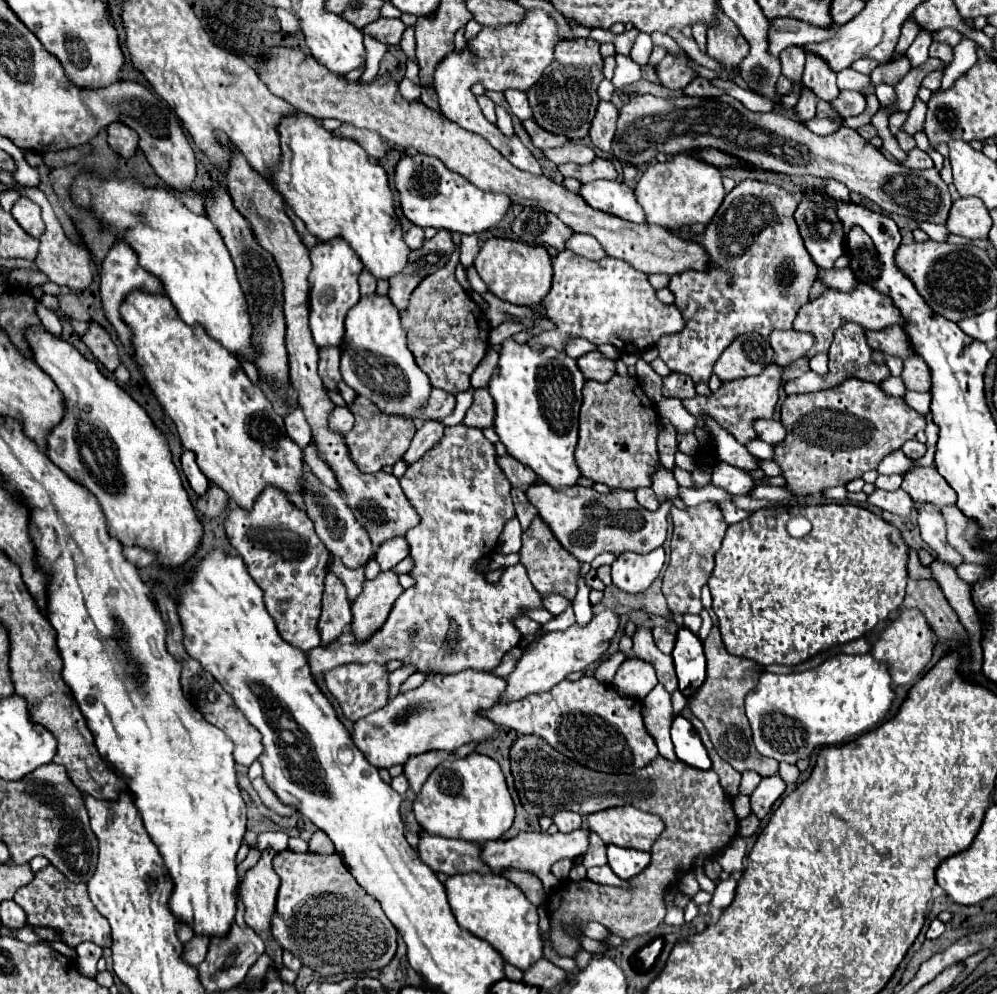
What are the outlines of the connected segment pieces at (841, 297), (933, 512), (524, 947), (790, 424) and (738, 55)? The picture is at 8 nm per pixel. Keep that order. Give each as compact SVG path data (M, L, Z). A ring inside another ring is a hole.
M860 282L850 292L836 292L836 290L830 288L822 296L818 296L816 300L804 304L798 310L798 316L796 316L796 322L794 322L794 330L812 332L816 336L816 346L812 346L812 350L808 352L808 356L814 356L818 352L828 352L836 328L844 326L846 322L856 322L864 330L880 330L880 328L890 326L890 324L902 324L900 322L900 312L892 306L892 302L888 302L888 298L884 298L884 294L872 290L870 284Z
M924 502L924 504L916 506L916 518L920 524L922 540L926 540L926 544L938 554L938 560L942 560L954 568L960 566L964 562L962 556L946 540L944 514L932 502Z
M460 874L450 876L444 886L448 892L450 908L460 928L490 942L508 964L520 970L528 970L544 956L544 940L538 926L538 908L508 878L500 874Z
M846 378L842 384L808 392L808 394L792 394L782 404L782 426L786 428L784 442L774 444L774 462L782 468L782 478L786 480L784 488L794 498L806 498L810 494L822 494L832 486L846 486L854 478L862 478L864 472L874 470L878 462L898 450L906 440L926 442L924 436L924 416L912 410L904 398L894 398L884 394L874 382L866 382L860 378Z
M724 16L724 26L720 26L720 30L708 30L708 56L720 64L738 68L748 52L748 40L744 40L728 16Z

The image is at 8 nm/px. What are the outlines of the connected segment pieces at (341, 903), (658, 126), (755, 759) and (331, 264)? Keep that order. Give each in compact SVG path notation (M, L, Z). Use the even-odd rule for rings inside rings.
M282 850L274 856L272 864L280 876L280 890L276 898L276 912L270 922L270 932L282 950L296 954L304 966L316 970L324 978L342 972L366 972L384 968L392 960L398 938L396 928L386 918L380 904L368 896L364 888L360 888L338 854L322 856L312 852L298 854L292 850Z
M652 94L636 96L632 98L622 110L618 118L618 130L616 138L612 140L612 154L618 160L630 162L634 166L642 166L658 152L664 154L682 154L682 152L692 152L694 148L720 148L728 150L730 154L736 154L738 158L748 160L760 170L776 172L776 174L788 174L788 176L818 176L818 178L834 178L838 182L844 182L850 192L858 192L864 198L876 202L882 210L900 214L906 218L916 218L916 220L926 220L934 224L946 224L948 212L950 212L950 192L946 182L940 178L936 168L930 170L912 170L900 164L900 162L890 162L880 150L870 146L854 128L842 126L838 132L830 136L816 136L810 132L806 126L800 122L794 122L790 118L784 118L774 112L750 112L738 102L736 98L722 94L714 98L692 98L692 96L680 96L680 98L656 98Z
M712 626L708 638L702 644L704 644L704 654L706 654L706 680L688 698L688 708L692 710L692 714L698 720L702 720L702 724L714 744L714 750L734 770L738 770L738 772L756 770L762 776L774 776L778 772L778 762L762 756L756 750L756 746L752 742L750 722L744 714L744 696L748 694L748 690L752 690L752 686L756 686L756 682L762 674L760 664L756 664L748 658L728 654L724 648L724 642L720 638L718 626Z
M344 240L318 242L310 250L312 272L310 272L310 330L318 348L336 346L340 348L344 342L344 318L352 306L360 300L358 276L364 270L356 252Z

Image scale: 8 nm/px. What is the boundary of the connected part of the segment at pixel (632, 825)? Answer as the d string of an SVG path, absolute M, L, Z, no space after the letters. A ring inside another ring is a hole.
M634 806L606 808L586 816L586 820L588 828L592 828L606 844L638 850L650 850L652 842L664 830L664 824L656 814L642 812Z

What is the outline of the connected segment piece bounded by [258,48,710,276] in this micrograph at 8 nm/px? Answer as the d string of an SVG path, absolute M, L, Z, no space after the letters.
M290 48L270 50L270 60L258 72L258 76L270 88L272 94L280 96L282 100L290 102L292 106L314 118L336 118L340 122L354 124L356 128L368 128L384 136L390 144L414 148L420 154L440 158L452 172L462 174L482 190L504 192L512 198L514 204L540 206L548 212L554 212L574 232L594 236L598 242L602 242L604 250L608 250L612 258L626 260L644 274L662 272L672 276L684 270L704 270L708 266L710 258L706 250L702 250L698 244L686 242L670 234L666 228L626 222L618 216L596 210L588 206L580 194L566 190L562 184L556 184L546 176L532 176L528 172L518 170L478 134L456 126L432 108L424 106L420 100L412 102L402 98L398 92L398 84L388 76L376 76L372 84L350 84L344 80L344 76L332 74L328 68L320 66L312 56L306 56L300 50Z

